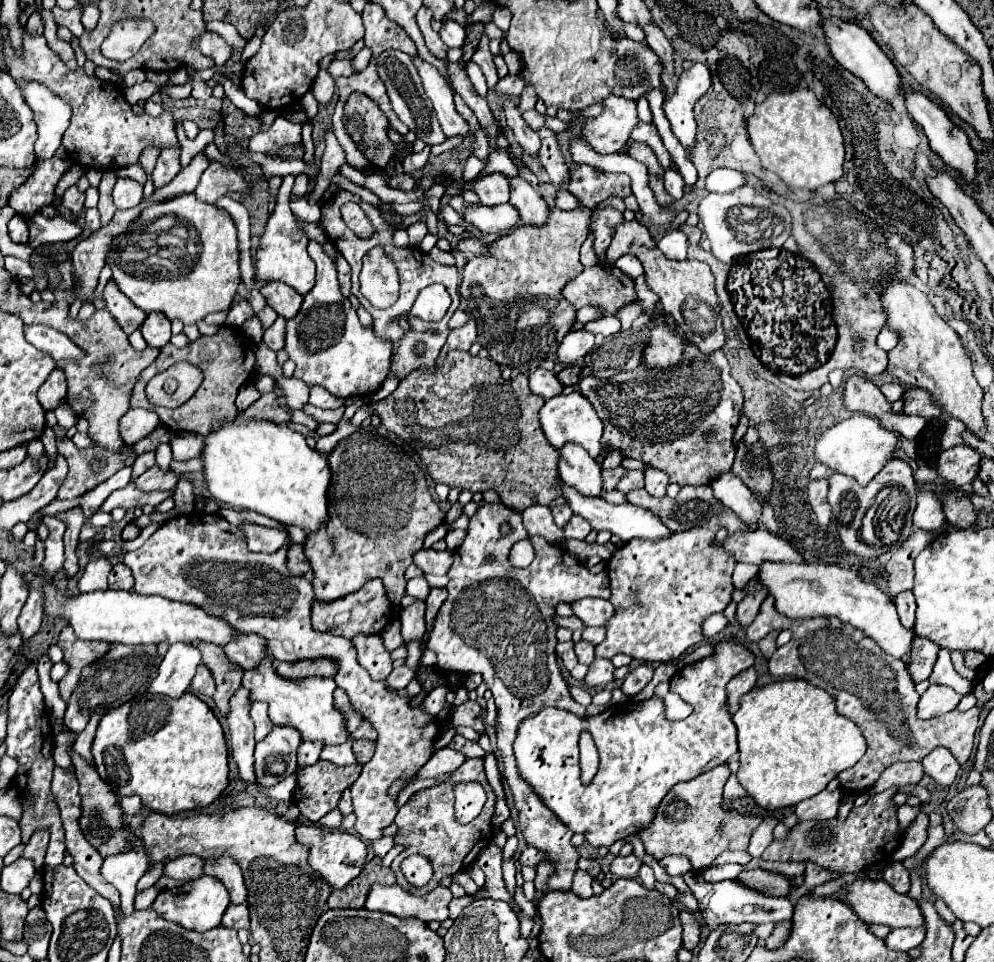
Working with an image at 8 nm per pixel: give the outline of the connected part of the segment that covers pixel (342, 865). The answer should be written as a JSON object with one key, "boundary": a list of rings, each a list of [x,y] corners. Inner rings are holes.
{"boundary":[[[300,824],[296,826],[296,840],[298,844],[302,844],[304,848],[308,848],[308,860],[310,866],[332,886],[332,888],[344,888],[350,880],[354,880],[360,870],[366,864],[366,844],[348,834],[348,832],[340,832],[340,830],[324,830],[320,826],[306,826]]]}

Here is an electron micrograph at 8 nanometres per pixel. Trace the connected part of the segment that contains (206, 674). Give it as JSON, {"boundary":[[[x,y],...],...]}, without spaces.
{"boundary":[[[204,664],[198,666],[198,672],[196,672],[194,680],[192,680],[192,692],[196,696],[212,696],[216,692],[214,678],[210,676],[210,670]]]}

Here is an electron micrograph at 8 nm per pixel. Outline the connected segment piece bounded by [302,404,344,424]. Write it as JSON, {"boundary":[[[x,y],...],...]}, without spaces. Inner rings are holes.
{"boundary":[[[306,404],[302,408],[302,412],[312,416],[316,422],[332,422],[332,424],[336,424],[342,418],[342,414],[344,414],[344,406],[338,408],[338,410],[320,410],[320,408],[314,408],[314,406]]]}

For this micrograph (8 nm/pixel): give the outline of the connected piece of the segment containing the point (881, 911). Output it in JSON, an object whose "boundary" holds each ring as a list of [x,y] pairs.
{"boundary":[[[864,880],[864,882],[854,882],[850,884],[844,892],[834,894],[836,898],[848,902],[852,906],[852,910],[858,914],[858,918],[862,922],[874,922],[874,924],[886,924],[890,928],[902,928],[902,926],[924,926],[924,916],[920,912],[920,906],[914,898],[910,898],[908,894],[898,894],[894,892],[894,888],[890,888],[890,884],[886,884],[884,880]]]}

